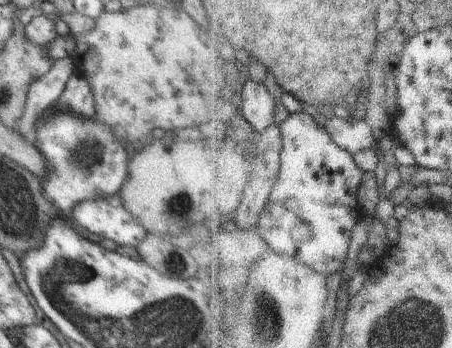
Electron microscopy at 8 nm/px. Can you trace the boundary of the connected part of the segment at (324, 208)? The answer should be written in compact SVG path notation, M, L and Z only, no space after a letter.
M312 110L290 114L281 125L285 145L281 174L268 205L259 218L257 231L270 250L309 264L317 272L335 274L348 261L355 228L365 214L359 200L359 192L366 170L357 164L352 152L335 144L326 127L321 127L315 120Z

